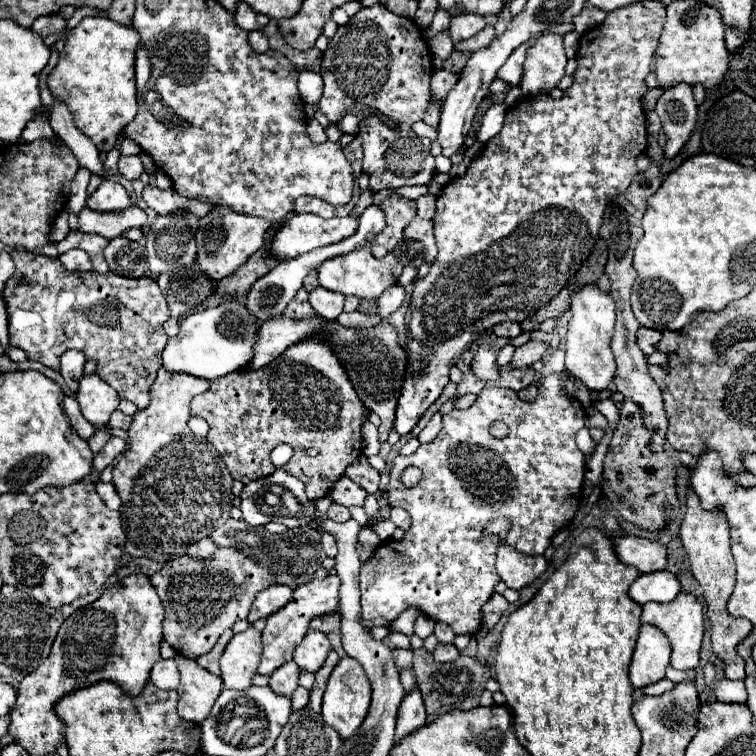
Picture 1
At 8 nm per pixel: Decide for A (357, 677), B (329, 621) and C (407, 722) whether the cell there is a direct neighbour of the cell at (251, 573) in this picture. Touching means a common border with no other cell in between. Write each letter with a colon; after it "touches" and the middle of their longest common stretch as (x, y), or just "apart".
A: apart
B: apart
C: apart

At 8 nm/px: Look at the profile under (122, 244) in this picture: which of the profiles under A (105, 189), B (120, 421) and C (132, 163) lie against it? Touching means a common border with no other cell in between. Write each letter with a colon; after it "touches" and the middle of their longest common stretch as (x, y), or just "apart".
A: apart
B: apart
C: apart

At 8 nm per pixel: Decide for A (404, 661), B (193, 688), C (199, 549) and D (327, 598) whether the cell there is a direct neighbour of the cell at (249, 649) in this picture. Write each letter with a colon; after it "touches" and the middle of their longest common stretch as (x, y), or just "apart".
A: apart
B: touches (221, 681)
C: apart
D: touches (262, 652)

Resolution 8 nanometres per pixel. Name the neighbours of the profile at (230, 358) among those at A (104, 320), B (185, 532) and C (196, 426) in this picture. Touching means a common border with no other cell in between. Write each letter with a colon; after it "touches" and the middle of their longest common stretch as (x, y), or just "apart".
A: touches (161, 352)
B: touches (185, 373)
C: apart

